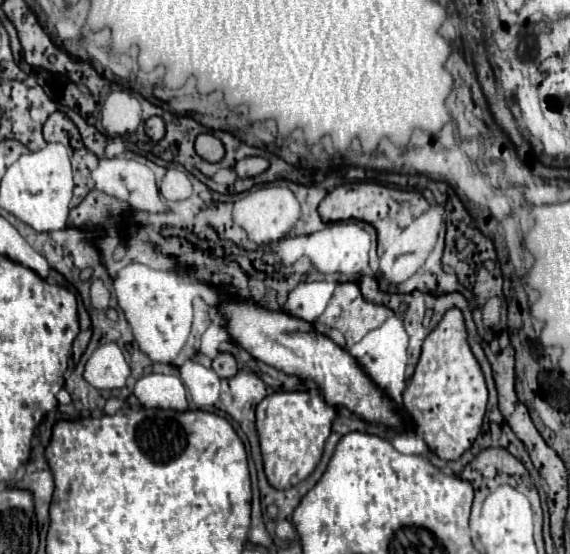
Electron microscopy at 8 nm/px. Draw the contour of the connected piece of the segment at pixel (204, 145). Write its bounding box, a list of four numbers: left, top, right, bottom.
[196,133,224,163]

